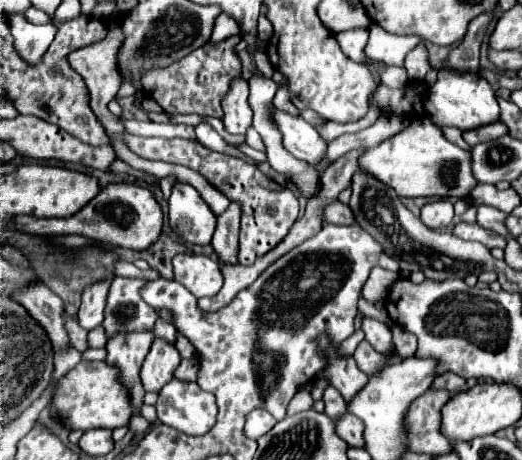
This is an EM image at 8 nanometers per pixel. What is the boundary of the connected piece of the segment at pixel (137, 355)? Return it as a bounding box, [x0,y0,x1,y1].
[106,332,154,416]

